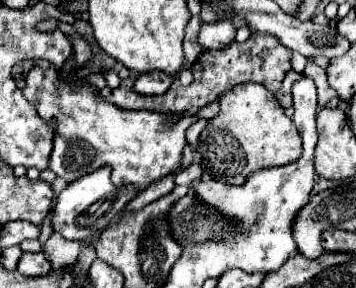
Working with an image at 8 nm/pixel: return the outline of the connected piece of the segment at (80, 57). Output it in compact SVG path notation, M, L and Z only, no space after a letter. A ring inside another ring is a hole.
M59 23L57 31L67 35L71 39L71 43L73 43L73 61L71 61L69 77L65 77L61 73L61 69L57 69L49 61L33 61L33 69L27 73L25 89L23 89L25 99L35 105L37 113L45 121L55 121L53 153L51 153L51 159L49 159L49 169L55 171L59 177L63 177L69 183L69 181L75 181L81 175L93 173L95 169L99 169L103 165L111 165L113 167L111 179L115 181L115 185L133 183L139 189L145 189L147 185L151 185L151 183L163 179L165 175L177 171L181 151L185 147L185 131L187 131L187 127L191 127L195 123L195 117L185 117L185 119L179 119L179 121L171 121L171 117L167 117L163 113L127 111L127 109L115 107L113 103L103 99L93 85L89 85L85 79L77 77L77 71L93 57L89 43L69 23Z

